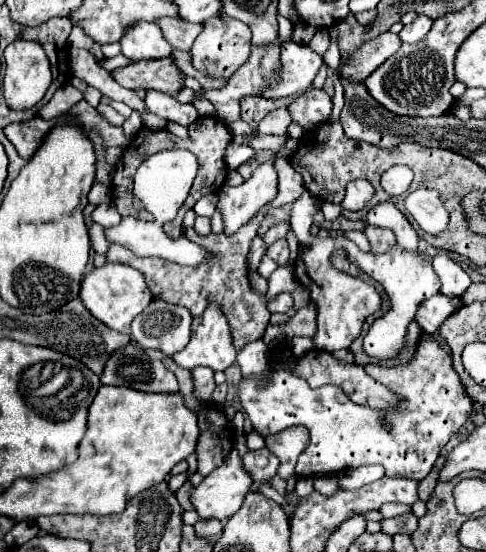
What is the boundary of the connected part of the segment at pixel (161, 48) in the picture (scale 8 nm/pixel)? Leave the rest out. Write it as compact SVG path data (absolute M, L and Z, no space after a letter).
M145 21L129 25L119 43L121 43L121 53L135 61L169 57L173 51L173 47L161 35L161 29L155 23L145 23Z

